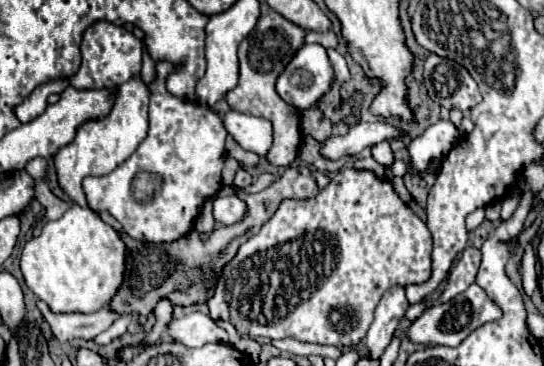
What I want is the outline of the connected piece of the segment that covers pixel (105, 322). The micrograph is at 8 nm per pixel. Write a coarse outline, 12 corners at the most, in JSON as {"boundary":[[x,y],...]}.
{"boundary":[[37,306],[59,342],[91,340],[117,320],[109,306],[53,314]]}

